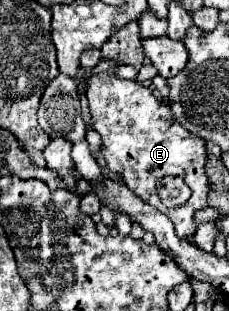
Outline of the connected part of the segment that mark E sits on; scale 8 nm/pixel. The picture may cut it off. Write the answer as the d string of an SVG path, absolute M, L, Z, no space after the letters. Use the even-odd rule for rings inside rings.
M111 72L95 74L87 80L87 100L89 112L93 120L93 128L101 136L103 154L107 160L107 168L111 172L119 172L131 192L135 192L143 202L159 208L173 224L179 236L187 238L195 234L193 214L207 206L207 150L205 140L187 132L171 108L163 104L159 98L151 94L149 88L135 80L121 80ZM163 176L181 176L185 184L191 188L191 198L179 208L163 206L157 194L157 182Z

